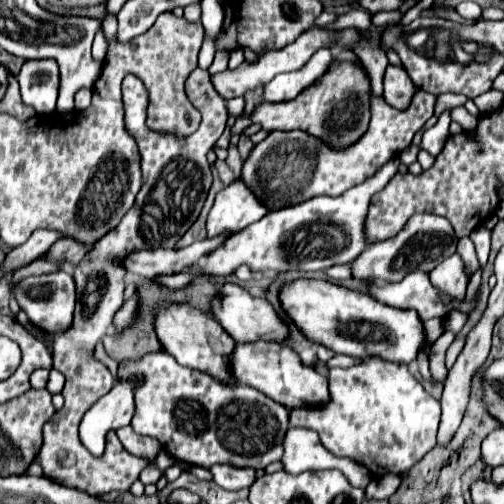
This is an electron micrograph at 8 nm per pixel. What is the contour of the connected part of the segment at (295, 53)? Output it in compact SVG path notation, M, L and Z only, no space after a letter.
M314 26L314 28L306 30L302 36L298 36L296 42L288 44L286 48L282 48L282 50L270 50L270 52L266 52L266 54L260 54L256 64L244 62L244 64L240 64L236 70L226 70L226 72L214 74L210 80L212 80L212 84L214 84L214 90L216 90L224 100L230 100L230 98L242 96L242 94L244 94L246 90L250 90L250 88L254 90L254 88L260 86L260 84L268 84L268 82L270 82L276 74L280 74L280 72L292 72L292 70L302 68L302 66L308 62L308 58L310 58L318 48L322 48L322 46L324 46L324 48L336 48L336 46L348 48L348 46L356 44L358 38L360 38L358 34L360 34L360 32L354 30L354 28L344 30L344 32L328 32L328 30L322 30L322 28Z

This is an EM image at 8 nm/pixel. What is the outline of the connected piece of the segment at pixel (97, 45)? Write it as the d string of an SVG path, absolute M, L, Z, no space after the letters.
M98 32L96 40L94 40L94 46L92 46L92 56L94 60L104 60L106 56L106 50L108 50L108 42L104 42L104 32Z

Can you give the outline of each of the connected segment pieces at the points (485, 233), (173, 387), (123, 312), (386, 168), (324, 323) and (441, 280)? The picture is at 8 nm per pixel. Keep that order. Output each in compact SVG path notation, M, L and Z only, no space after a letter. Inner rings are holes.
M476 228L476 232L474 232L474 248L476 248L476 256L478 256L478 262L480 262L480 266L484 266L486 264L486 260L488 260L488 252L490 252L490 230L486 230L486 228Z
M148 352L146 356L130 362L118 364L118 374L142 374L144 382L136 386L134 392L134 418L132 428L136 434L144 434L150 438L156 438L162 448L174 458L182 460L190 466L202 466L210 468L214 464L230 464L240 468L266 468L270 462L276 462L282 458L282 440L288 432L288 408L270 400L268 396L262 396L256 388L232 382L224 384L218 378L198 372L192 368L180 366L168 352Z
M132 296L132 298L126 300L124 306L116 312L116 316L114 316L114 328L116 328L116 332L122 332L126 326L130 326L130 320L136 318L136 304L138 304L138 298Z
M388 160L378 174L370 180L346 190L344 194L332 196L316 196L302 204L294 204L290 208L280 208L278 212L268 212L262 220L250 224L242 232L230 236L218 250L208 254L206 264L194 264L188 272L160 276L158 282L168 288L184 288L198 274L230 274L240 264L248 264L252 270L324 270L336 264L348 264L356 260L366 250L366 236L364 236L364 220L370 206L370 200L376 192L388 184L388 180L398 172L400 160Z
M296 278L282 284L280 306L294 322L294 326L312 344L330 348L336 354L352 358L380 356L390 362L410 364L416 360L416 352L424 346L424 328L414 310L398 310L382 304L362 292L348 290L328 280Z
M458 254L446 258L438 268L430 272L432 284L450 298L462 300L466 296L466 286L470 282L470 276L466 274L466 266Z

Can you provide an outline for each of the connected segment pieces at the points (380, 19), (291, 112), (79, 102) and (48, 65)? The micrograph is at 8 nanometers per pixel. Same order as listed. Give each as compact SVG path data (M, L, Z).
M378 12L378 14L372 14L372 24L374 26L382 26L382 24L388 24L388 22L398 22L402 18L400 12Z
M332 60L330 68L322 74L318 84L300 92L288 102L260 102L252 112L252 122L262 124L266 130L304 130L306 134L330 144L330 148L346 148L358 140L370 122L370 96L372 86L366 68Z
M80 88L80 90L74 94L74 104L76 104L76 108L78 108L78 110L88 108L88 106L90 106L90 96L92 96L90 88Z
M26 60L18 74L24 104L36 108L38 114L54 112L58 98L58 64L54 60Z

